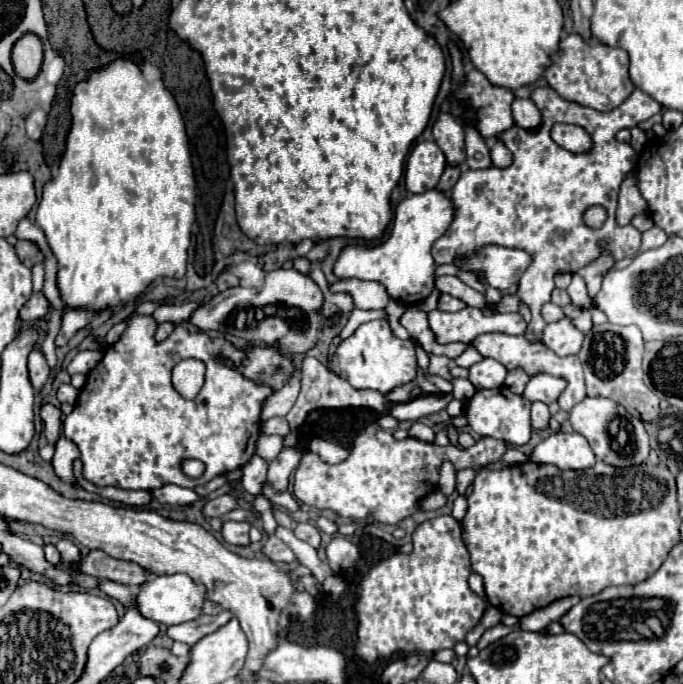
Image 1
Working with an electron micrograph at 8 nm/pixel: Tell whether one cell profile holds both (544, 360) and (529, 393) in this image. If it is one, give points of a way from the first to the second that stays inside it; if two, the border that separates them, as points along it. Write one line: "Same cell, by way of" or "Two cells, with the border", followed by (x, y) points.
Two cells, with the border (531, 378), (542, 373), (553, 375), (555, 378), (562, 378), (563, 382), (566, 382), (566, 388), (563, 388), (562, 394), (558, 397), (557, 401)

